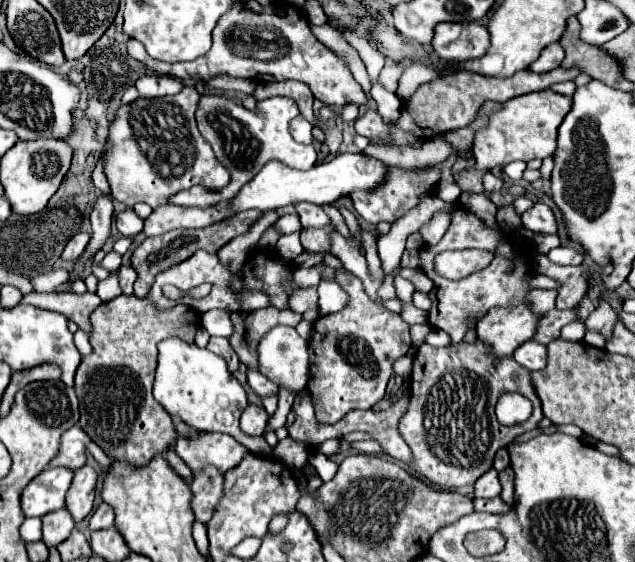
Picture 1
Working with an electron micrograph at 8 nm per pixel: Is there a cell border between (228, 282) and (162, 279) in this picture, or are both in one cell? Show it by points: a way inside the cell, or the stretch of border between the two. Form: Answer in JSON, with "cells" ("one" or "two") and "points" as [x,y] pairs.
{"cells":"one","points":[[204,268]]}

